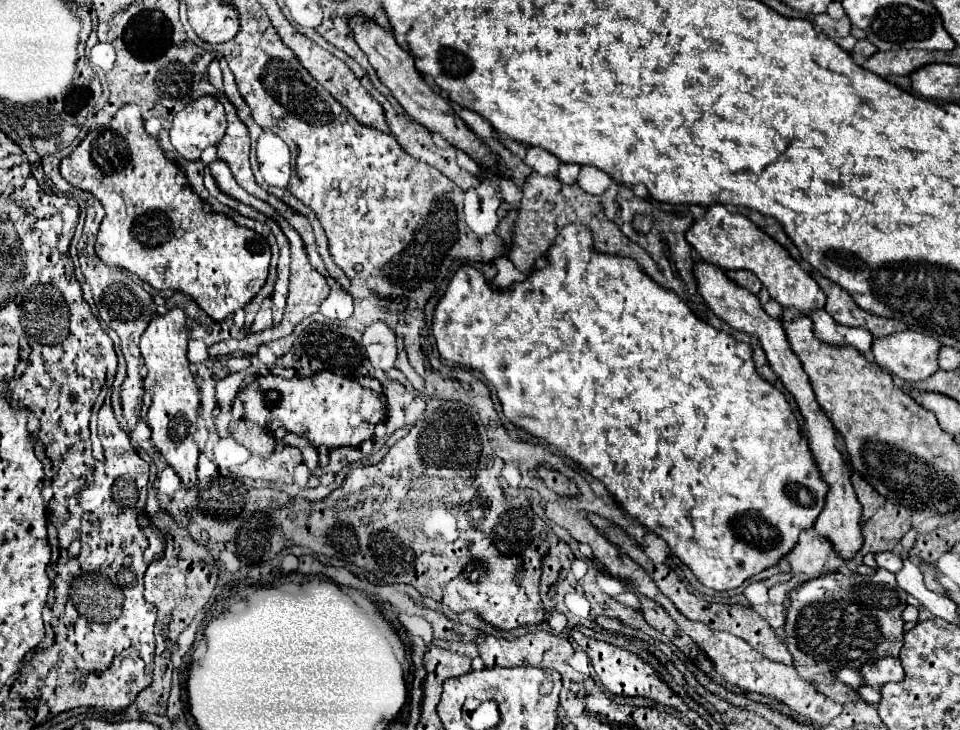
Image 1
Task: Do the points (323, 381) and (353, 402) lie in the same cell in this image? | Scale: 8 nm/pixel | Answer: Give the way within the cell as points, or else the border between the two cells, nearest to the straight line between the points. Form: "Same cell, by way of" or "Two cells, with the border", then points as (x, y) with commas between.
Same cell, by way of (344, 399)

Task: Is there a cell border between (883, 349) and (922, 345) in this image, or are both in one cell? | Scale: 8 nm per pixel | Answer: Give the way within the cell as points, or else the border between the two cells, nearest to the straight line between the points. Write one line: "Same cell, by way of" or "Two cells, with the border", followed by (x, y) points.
Same cell, by way of (902, 353)

